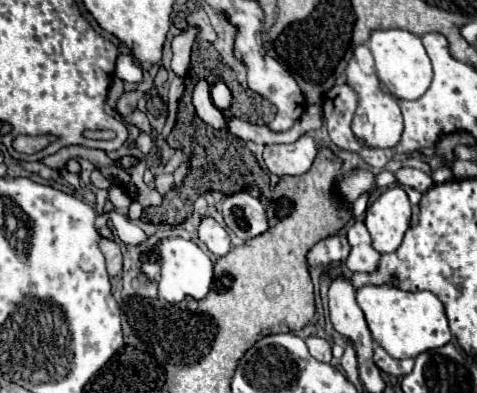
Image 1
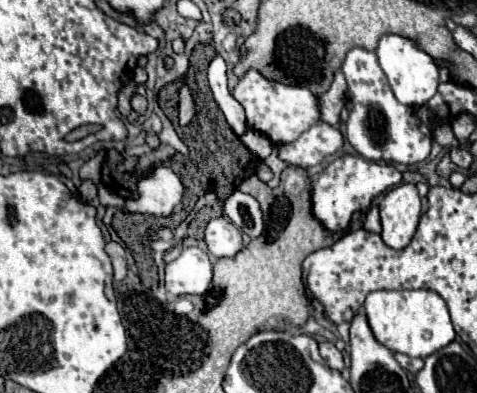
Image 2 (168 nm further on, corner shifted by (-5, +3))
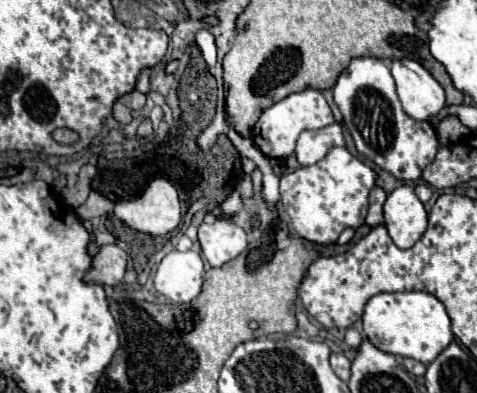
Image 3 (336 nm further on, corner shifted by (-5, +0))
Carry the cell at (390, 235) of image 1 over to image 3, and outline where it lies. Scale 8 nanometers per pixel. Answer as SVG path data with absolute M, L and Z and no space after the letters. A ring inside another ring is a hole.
M400 185L384 203L384 225L400 249L412 247L428 227L428 213L412 185Z

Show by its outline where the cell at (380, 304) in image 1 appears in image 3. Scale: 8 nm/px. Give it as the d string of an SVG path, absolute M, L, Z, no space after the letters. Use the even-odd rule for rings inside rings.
M410 291L410 293L380 293L374 295L364 309L364 335L368 341L384 353L394 357L410 357L424 365L432 363L440 351L444 351L454 333L450 329L450 317L444 305L430 293Z

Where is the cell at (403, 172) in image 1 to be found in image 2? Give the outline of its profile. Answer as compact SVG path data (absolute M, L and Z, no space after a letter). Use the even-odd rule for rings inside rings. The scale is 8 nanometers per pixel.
M354 154L342 156L334 160L328 168L324 168L320 176L312 182L312 212L314 216L318 216L318 220L322 220L322 224L328 230L332 232L344 230L356 210L366 214L370 210L372 200L378 194L400 182L402 182L402 172L390 164L380 166L378 162L364 160L362 156L354 156Z

